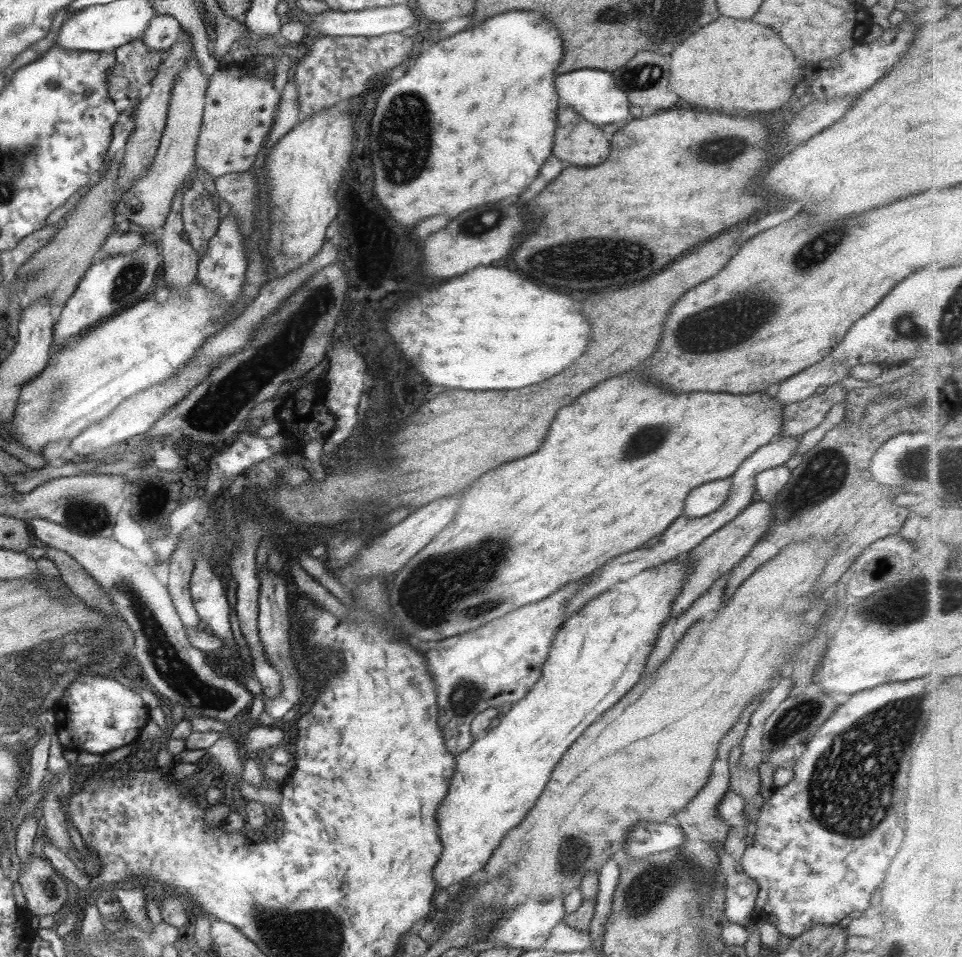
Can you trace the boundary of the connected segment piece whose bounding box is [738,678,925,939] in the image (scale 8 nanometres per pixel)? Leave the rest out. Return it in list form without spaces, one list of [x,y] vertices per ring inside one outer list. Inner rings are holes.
[[[925,678],[906,680],[874,686],[851,694],[842,704],[833,710],[833,714],[812,734],[804,746],[798,749],[798,755],[791,764],[793,777],[784,787],[776,787],[771,796],[755,814],[755,832],[749,845],[746,845],[738,864],[743,874],[751,878],[757,886],[757,896],[754,900],[754,920],[767,922],[775,926],[778,932],[790,939],[798,937],[815,925],[835,925],[848,914],[862,913],[875,900],[876,891],[883,881],[883,874],[895,856],[901,838],[903,838],[903,804],[905,804],[905,788],[907,788],[907,766],[911,758],[911,746],[919,742],[919,730],[923,730],[923,714],[919,714],[919,702],[925,696]]]

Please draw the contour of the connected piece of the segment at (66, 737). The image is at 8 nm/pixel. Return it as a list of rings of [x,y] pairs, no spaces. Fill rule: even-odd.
[[[83,674],[65,686],[63,696],[53,704],[54,728],[63,750],[85,751],[104,755],[139,738],[145,722],[150,720],[149,708],[139,697],[113,678],[99,674]]]

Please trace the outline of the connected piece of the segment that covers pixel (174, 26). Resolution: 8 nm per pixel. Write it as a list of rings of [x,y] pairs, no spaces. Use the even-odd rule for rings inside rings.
[[[159,14],[151,17],[139,39],[147,48],[164,52],[166,48],[177,41],[180,34],[181,28],[173,16]]]

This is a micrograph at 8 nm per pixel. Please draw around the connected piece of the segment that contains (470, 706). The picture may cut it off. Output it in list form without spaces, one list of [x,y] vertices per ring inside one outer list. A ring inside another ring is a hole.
[[[587,575],[567,582],[539,602],[519,606],[473,630],[436,641],[431,650],[422,652],[427,662],[427,674],[431,674],[435,682],[437,726],[443,734],[447,753],[458,755],[472,744],[474,739],[469,730],[474,716],[489,707],[513,705],[539,680],[552,638],[566,618],[567,599],[589,578]]]

